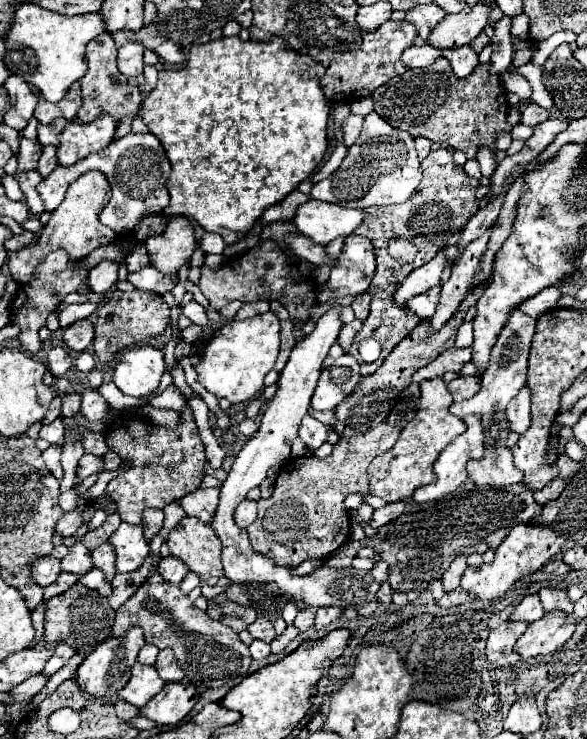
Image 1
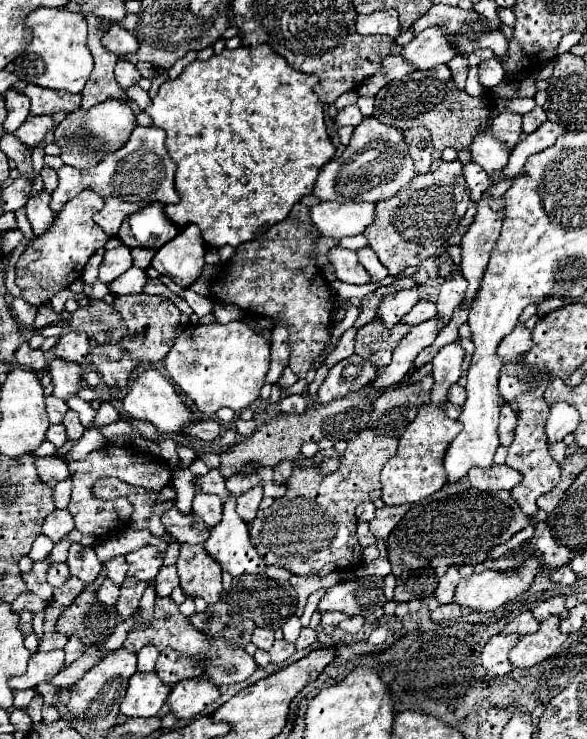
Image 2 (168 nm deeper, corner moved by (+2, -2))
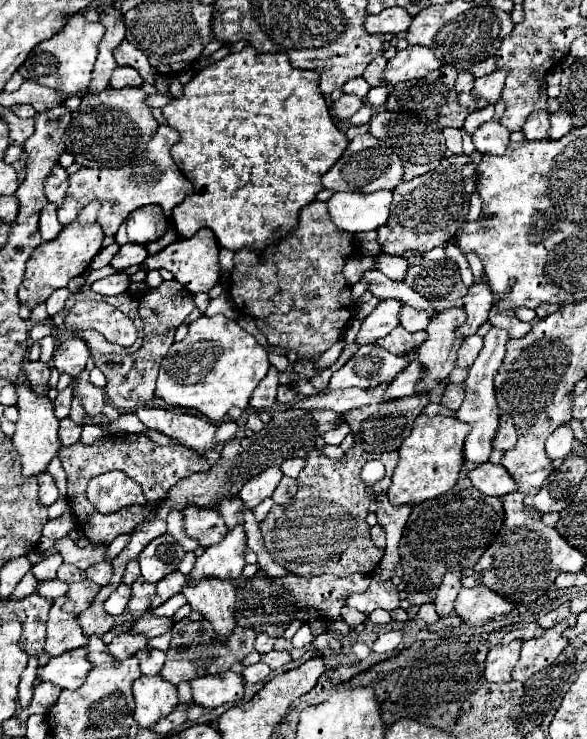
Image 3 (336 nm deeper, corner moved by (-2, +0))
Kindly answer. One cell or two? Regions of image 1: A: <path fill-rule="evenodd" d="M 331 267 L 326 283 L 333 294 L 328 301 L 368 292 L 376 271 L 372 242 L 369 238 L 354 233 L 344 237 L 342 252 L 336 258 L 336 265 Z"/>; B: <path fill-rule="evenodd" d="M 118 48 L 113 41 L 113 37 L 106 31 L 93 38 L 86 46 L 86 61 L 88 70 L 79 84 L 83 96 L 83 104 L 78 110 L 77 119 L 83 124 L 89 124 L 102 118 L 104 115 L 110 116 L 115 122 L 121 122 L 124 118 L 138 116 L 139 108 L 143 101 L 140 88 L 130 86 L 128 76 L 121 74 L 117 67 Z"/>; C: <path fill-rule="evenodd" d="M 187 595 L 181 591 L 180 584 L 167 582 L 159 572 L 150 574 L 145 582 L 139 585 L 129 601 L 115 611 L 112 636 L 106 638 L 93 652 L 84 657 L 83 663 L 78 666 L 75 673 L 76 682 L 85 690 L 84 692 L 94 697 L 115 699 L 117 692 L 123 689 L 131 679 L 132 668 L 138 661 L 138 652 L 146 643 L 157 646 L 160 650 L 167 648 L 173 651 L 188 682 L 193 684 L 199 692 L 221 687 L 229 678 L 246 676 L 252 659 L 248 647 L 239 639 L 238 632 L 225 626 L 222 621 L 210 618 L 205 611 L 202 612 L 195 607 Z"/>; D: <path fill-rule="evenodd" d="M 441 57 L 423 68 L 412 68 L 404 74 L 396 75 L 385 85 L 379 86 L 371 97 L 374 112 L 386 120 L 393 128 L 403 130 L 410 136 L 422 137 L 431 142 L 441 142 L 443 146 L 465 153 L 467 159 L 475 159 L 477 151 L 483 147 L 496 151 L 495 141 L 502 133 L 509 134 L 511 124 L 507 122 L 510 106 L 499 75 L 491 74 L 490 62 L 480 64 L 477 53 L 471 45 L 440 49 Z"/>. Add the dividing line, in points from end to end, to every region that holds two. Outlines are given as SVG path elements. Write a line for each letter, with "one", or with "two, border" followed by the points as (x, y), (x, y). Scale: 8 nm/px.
A: one
B: one
C: two, border (112, 635), (118, 636), (131, 625), (138, 625), (143, 632), (145, 643)
D: two, border (441, 57), (443, 56), (449, 62), (450, 68), (458, 77), (467, 76), (479, 63)

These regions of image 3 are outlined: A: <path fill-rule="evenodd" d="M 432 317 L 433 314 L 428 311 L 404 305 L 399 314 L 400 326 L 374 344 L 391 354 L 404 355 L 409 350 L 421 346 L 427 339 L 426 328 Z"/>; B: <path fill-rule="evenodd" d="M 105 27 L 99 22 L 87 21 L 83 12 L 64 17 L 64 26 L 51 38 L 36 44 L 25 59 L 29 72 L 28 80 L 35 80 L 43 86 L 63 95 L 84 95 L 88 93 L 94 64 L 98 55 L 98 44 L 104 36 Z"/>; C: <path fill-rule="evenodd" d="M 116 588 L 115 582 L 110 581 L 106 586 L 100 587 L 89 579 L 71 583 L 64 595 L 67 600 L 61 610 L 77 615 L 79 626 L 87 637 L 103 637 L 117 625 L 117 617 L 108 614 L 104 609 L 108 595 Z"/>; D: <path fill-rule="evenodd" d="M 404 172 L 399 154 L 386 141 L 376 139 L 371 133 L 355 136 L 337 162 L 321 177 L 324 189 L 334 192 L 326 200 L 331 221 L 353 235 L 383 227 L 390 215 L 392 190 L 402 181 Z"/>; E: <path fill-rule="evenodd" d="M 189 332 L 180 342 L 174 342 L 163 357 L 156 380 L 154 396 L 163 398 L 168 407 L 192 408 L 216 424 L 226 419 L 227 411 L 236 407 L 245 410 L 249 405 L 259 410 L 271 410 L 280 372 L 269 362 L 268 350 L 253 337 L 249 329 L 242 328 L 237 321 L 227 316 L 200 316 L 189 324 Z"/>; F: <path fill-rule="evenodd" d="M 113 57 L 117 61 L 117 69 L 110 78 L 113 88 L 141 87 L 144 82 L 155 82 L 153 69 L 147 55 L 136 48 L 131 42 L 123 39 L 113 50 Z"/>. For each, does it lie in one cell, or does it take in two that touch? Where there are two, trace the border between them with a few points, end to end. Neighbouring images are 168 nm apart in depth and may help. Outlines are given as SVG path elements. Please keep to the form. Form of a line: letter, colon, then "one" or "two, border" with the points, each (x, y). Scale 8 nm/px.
A: two, border (400, 326), (409, 331), (425, 330)
B: one
C: two, border (100, 587), (87, 609), (77, 615)
D: two, border (391, 191), (389, 189), (379, 189), (372, 192), (337, 191), (334, 193)
E: two, border (271, 366), (252, 391), (249, 404)
F: two, border (118, 66), (131, 65), (144, 80)

